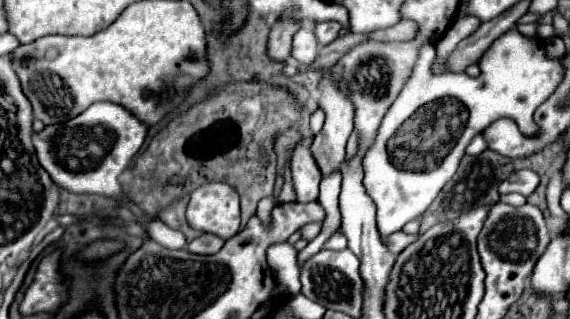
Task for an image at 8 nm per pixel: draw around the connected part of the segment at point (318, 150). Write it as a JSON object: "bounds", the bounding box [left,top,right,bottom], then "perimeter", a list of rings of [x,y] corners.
{"bounds":[311,74,353,176],"perimeter":[[[323,74],[321,82],[319,82],[319,90],[321,90],[319,106],[325,110],[327,118],[325,118],[323,130],[311,142],[311,154],[321,170],[321,176],[329,176],[329,174],[337,172],[341,168],[341,164],[345,162],[345,146],[347,146],[347,140],[353,132],[353,106],[351,106],[351,100],[347,98],[347,94],[339,92],[333,86],[333,82],[327,78],[327,74]]]}

